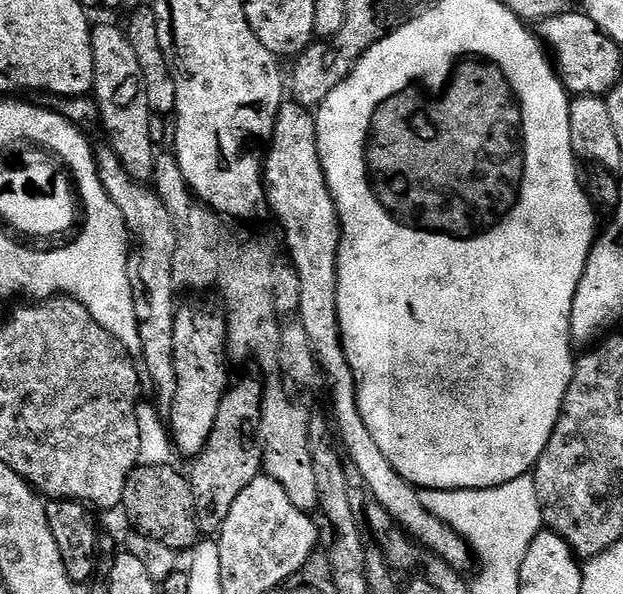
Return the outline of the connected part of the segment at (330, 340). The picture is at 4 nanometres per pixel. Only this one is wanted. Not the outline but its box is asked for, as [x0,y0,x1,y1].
[263,102,475,573]

